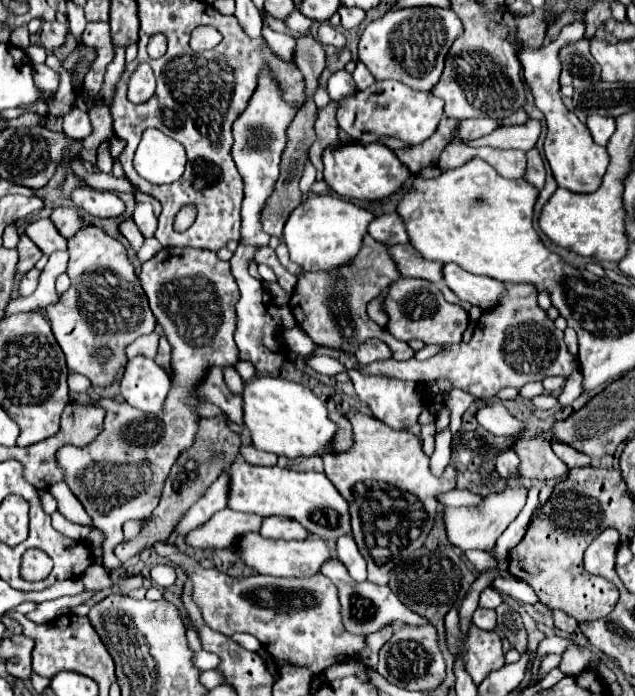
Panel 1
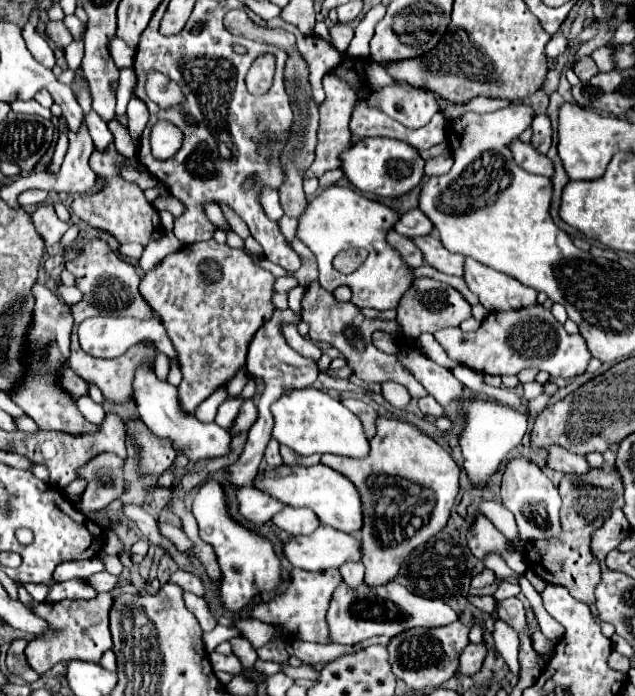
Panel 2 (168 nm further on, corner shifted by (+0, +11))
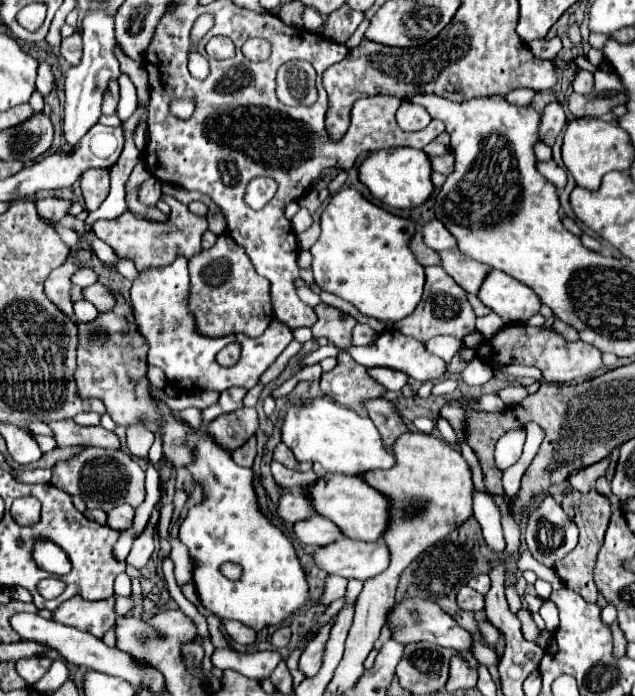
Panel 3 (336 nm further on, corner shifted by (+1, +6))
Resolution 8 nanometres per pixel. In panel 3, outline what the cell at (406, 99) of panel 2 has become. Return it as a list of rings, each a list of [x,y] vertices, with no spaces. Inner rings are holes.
[[[401,102],[399,110],[395,114],[395,120],[401,130],[417,132],[417,130],[423,130],[431,122],[431,116],[427,114],[427,110],[423,106],[417,106],[411,102]]]

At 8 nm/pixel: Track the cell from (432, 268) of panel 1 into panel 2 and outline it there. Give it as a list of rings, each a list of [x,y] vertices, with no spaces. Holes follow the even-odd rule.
[[[426,235],[426,237],[416,237],[414,243],[422,249],[424,253],[424,261],[432,267],[436,267],[438,271],[442,273],[448,273],[448,275],[458,275],[462,277],[464,275],[464,257],[458,255],[458,253],[450,253],[442,243],[440,239],[434,235]]]

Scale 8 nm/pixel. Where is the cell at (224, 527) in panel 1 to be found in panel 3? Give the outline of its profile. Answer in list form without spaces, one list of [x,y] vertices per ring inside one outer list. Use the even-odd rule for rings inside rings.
[[[285,492],[281,494],[279,502],[277,502],[277,516],[283,520],[283,522],[297,522],[297,520],[303,520],[303,518],[309,518],[313,516],[313,508],[311,508],[311,502],[307,496],[303,496],[301,492]]]

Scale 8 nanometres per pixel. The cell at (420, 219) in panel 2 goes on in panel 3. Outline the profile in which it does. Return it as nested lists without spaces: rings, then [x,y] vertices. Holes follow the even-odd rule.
[[[431,220],[421,228],[423,234],[423,242],[433,248],[433,250],[447,250],[447,248],[455,248],[455,238],[449,234],[449,230],[439,222],[439,220]]]

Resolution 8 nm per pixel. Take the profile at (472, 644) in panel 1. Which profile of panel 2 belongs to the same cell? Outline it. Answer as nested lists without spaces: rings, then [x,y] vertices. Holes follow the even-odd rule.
[[[468,645],[464,651],[462,651],[462,657],[460,657],[460,663],[466,667],[466,669],[458,669],[460,675],[474,675],[480,671],[482,667],[482,661],[486,657],[486,645]]]

